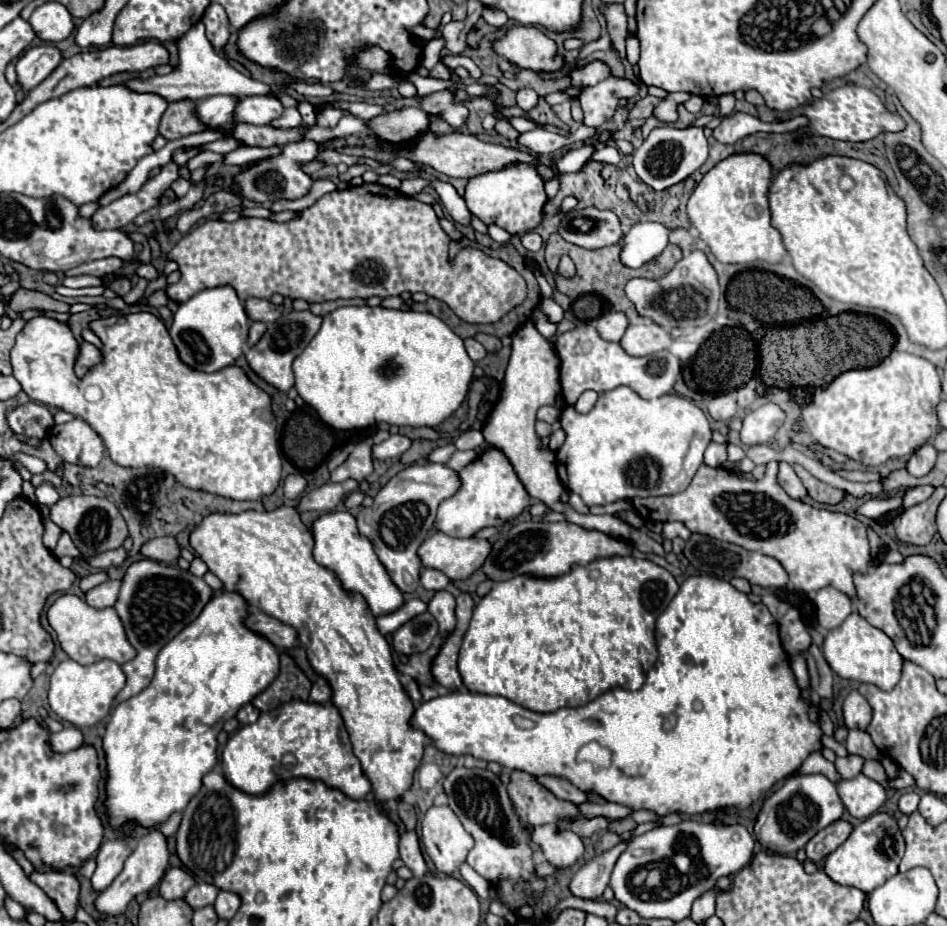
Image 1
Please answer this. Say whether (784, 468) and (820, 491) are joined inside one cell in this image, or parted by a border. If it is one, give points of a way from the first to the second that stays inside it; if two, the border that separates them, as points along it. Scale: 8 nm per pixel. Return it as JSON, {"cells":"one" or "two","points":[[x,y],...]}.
{"cells":"two","points":[[792,465],[795,473],[797,473],[803,485],[807,488],[808,499]]}

